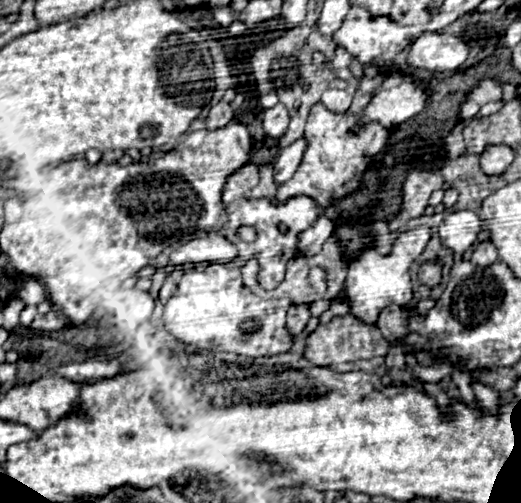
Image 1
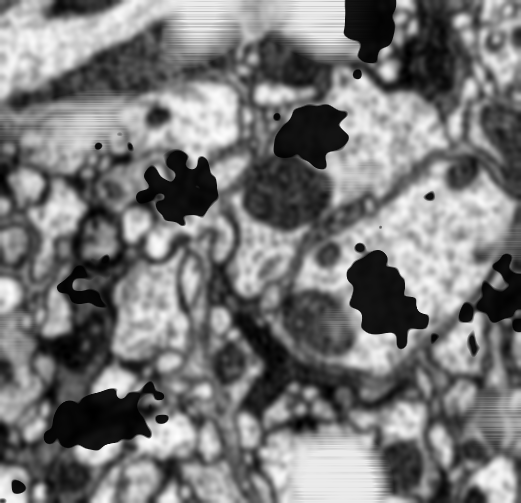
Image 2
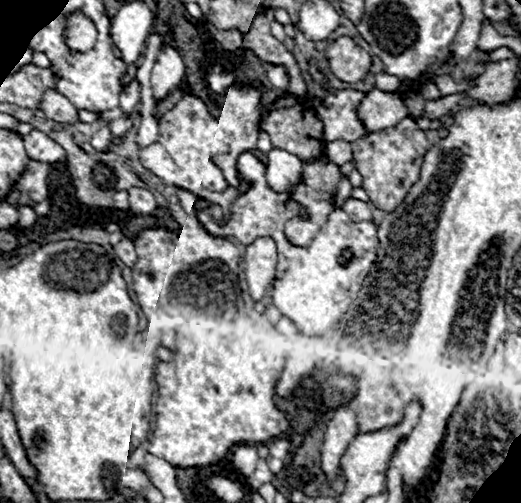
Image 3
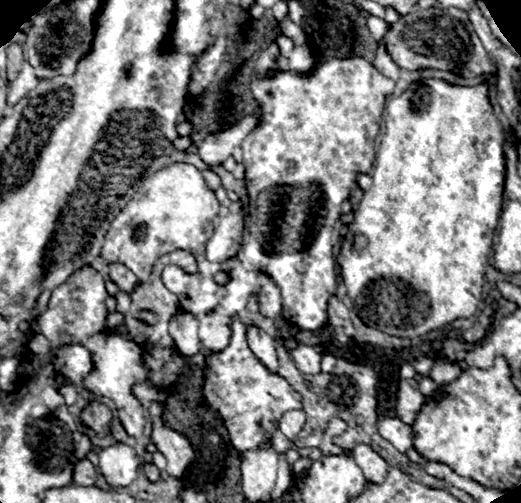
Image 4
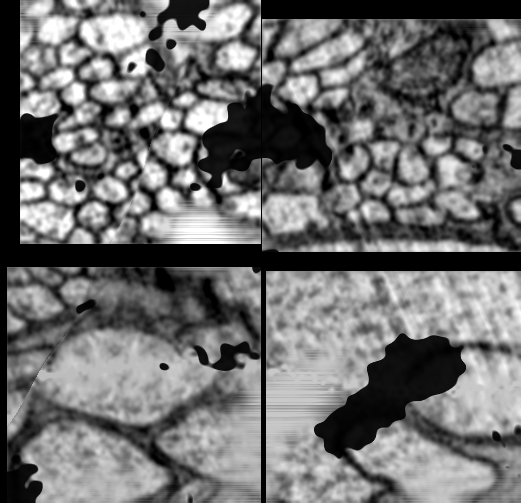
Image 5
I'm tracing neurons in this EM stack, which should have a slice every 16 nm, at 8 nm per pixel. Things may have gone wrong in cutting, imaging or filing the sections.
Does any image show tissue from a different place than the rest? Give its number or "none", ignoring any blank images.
5

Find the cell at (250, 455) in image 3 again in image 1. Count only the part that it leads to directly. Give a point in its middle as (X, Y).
(32, 293)

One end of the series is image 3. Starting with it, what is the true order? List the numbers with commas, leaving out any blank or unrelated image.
3, 2, 4, 1

